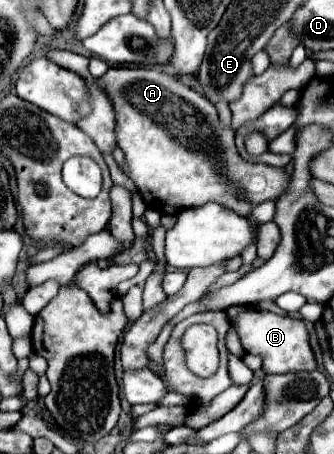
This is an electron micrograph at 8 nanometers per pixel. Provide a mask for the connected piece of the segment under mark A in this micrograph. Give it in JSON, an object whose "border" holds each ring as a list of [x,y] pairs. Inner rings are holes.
{"border":[[[46,49],[46,59],[52,63],[58,63],[60,67],[68,71],[76,71],[84,81],[98,83],[104,93],[110,97],[114,115],[116,115],[116,141],[120,149],[124,151],[124,175],[132,179],[136,189],[142,197],[146,197],[146,203],[150,201],[150,207],[156,211],[162,211],[166,215],[174,215],[180,209],[198,207],[208,201],[216,201],[238,215],[248,217],[250,209],[264,201],[278,201],[280,195],[286,191],[290,177],[284,169],[268,167],[268,165],[256,165],[248,163],[238,155],[238,149],[234,145],[234,131],[224,129],[220,125],[218,113],[204,95],[194,91],[192,87],[184,85],[178,77],[162,73],[158,69],[108,69],[102,79],[94,79],[88,73],[88,59],[64,49]]]}

